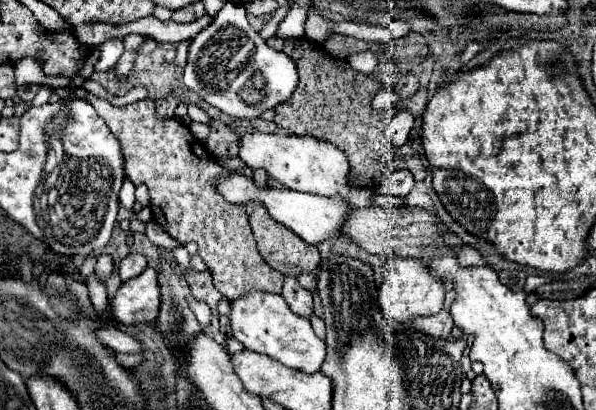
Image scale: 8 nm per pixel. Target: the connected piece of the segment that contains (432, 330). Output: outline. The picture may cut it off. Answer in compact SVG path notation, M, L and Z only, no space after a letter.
M441 311L441 313L435 313L433 317L415 317L411 321L411 327L421 331L421 333L427 333L431 337L445 339L453 327L453 319L451 319L449 311Z

